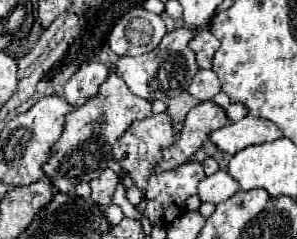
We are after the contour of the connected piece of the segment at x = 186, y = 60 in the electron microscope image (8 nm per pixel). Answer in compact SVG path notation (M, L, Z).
M175 28L171 32L167 32L161 40L161 44L137 58L119 58L119 62L115 64L117 74L125 80L125 84L131 88L133 94L139 94L141 98L151 98L151 100L169 100L173 96L179 96L183 90L189 88L193 76L197 74L199 66L195 60L195 52L189 48L189 42L195 36L195 28Z

